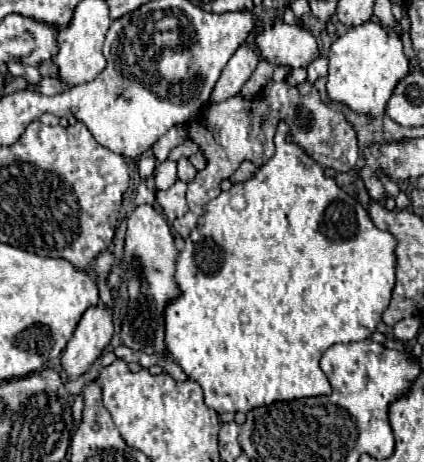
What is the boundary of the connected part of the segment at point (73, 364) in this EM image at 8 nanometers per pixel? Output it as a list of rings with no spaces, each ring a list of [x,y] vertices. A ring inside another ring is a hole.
[[[103,302],[87,308],[61,356],[67,378],[79,378],[101,356],[103,348],[111,342],[111,338],[113,310]]]

